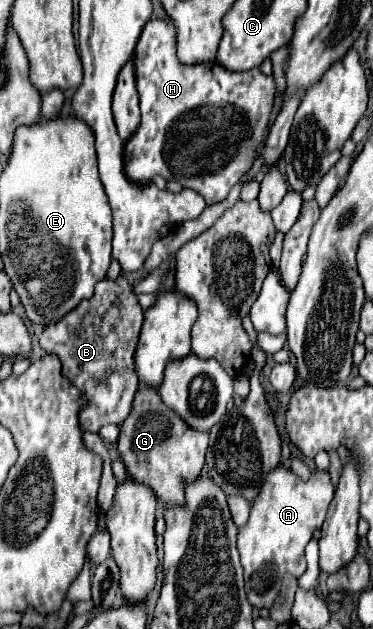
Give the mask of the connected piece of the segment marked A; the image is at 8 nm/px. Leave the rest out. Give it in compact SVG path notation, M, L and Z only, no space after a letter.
M278 466L266 476L266 482L262 484L260 494L252 502L250 518L246 526L240 528L238 532L238 552L240 552L240 562L244 568L244 582L246 582L246 594L252 606L256 608L270 608L280 592L280 582L286 572L294 576L302 576L306 570L306 558L304 558L304 548L314 536L316 528L322 526L328 506L332 500L332 482L328 472L314 472L310 482L302 482L294 472L290 472L284 466Z

